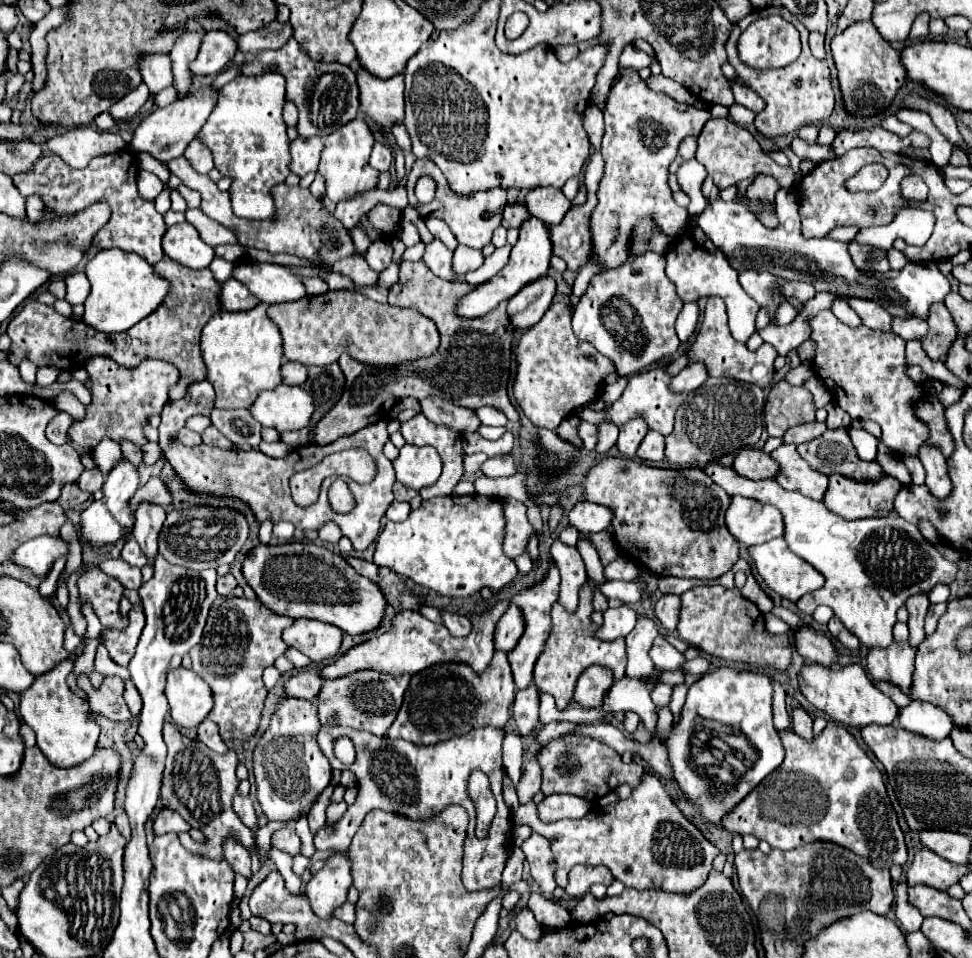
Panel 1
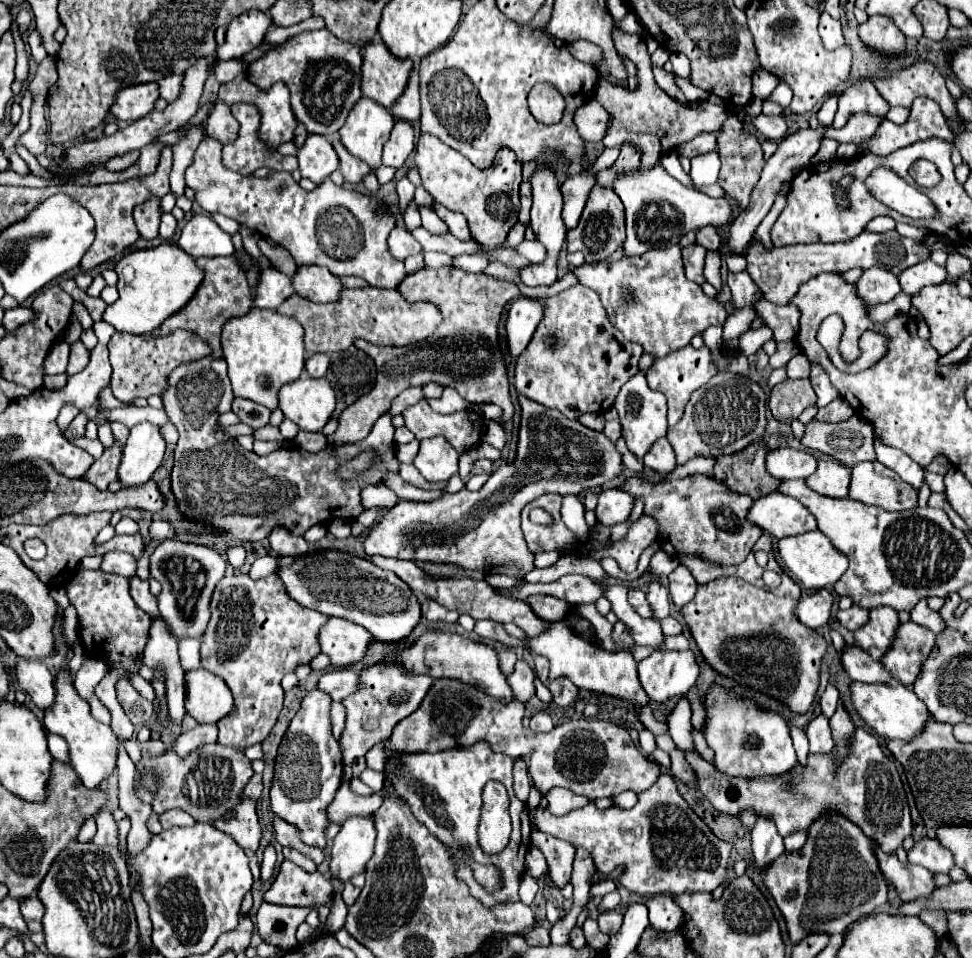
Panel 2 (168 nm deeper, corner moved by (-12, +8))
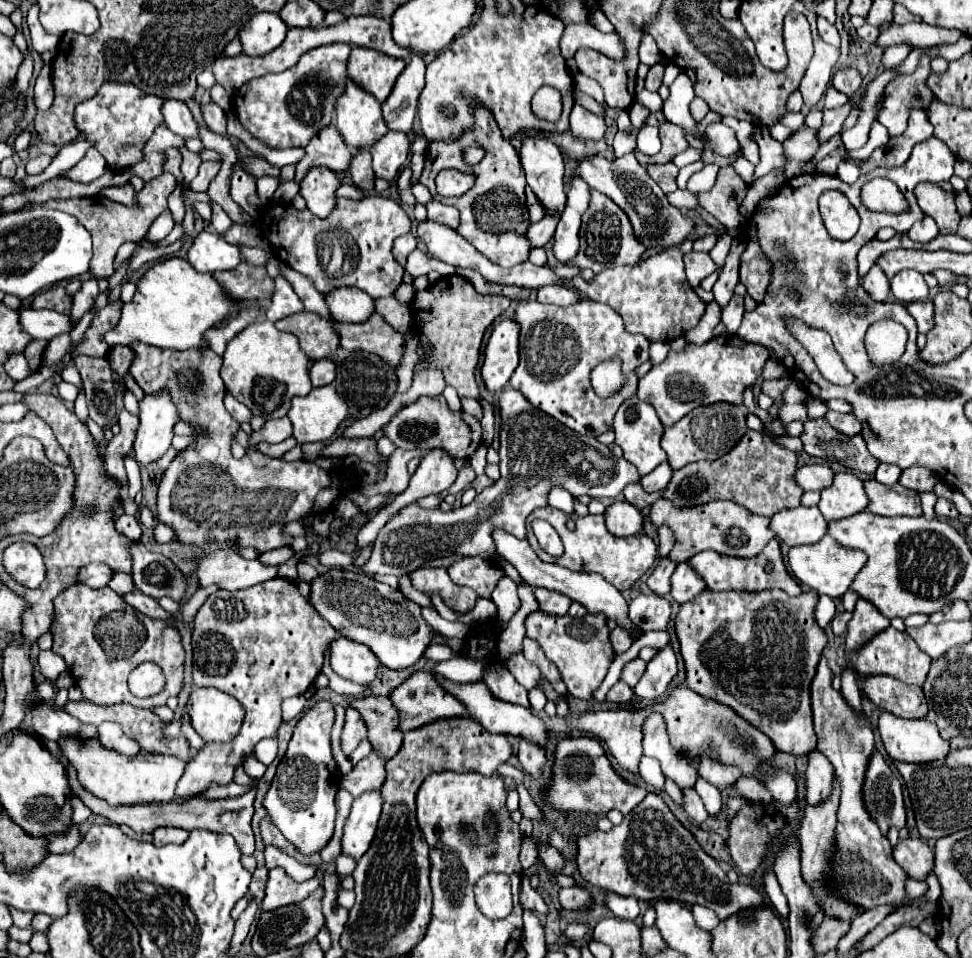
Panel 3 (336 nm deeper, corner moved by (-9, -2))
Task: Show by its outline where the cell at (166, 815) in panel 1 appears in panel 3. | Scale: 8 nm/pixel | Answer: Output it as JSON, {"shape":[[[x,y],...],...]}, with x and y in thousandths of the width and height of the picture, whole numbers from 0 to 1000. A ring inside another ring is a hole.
{"shape":[[[164,863],[157,867],[157,882],[168,884],[172,880],[186,880],[192,876],[192,867],[190,865],[180,865],[180,863]]]}

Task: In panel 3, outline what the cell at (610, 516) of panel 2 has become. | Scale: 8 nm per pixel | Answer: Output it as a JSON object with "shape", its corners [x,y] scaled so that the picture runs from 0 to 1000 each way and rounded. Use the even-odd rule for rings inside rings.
{"shape":[[[633,523],[622,533],[622,548],[635,561],[662,556],[662,538],[645,523]]]}

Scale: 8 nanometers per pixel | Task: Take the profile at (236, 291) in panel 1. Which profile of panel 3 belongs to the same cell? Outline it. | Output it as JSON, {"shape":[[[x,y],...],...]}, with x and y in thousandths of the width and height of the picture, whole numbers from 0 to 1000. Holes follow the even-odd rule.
{"shape":[[[283,289],[283,302],[281,302],[281,310],[279,310],[279,320],[275,323],[273,331],[277,335],[287,335],[295,329],[301,329],[306,325],[312,325],[312,316],[310,312],[303,308],[301,300],[291,291],[291,289]]]}

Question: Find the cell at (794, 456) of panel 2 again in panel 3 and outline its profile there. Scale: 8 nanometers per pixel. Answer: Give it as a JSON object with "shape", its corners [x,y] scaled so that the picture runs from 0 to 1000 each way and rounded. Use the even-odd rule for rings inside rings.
{"shape":[[[826,485],[818,492],[818,504],[826,513],[845,513],[855,506],[857,492],[849,485]]]}

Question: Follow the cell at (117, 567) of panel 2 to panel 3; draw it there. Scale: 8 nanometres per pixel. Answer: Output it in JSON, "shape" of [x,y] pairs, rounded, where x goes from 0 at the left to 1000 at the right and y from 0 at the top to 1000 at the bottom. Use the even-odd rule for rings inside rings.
{"shape":[[[92,588],[85,592],[79,600],[79,609],[87,609],[92,613],[108,613],[112,609],[112,602],[116,602],[116,594],[110,588]]]}

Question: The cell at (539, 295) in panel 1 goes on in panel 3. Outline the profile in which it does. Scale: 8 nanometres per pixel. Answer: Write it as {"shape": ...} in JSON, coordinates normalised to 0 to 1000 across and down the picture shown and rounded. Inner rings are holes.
{"shape":[[[520,333],[507,341],[499,362],[499,379],[495,383],[497,398],[503,408],[515,408],[526,396],[534,379],[534,341],[530,333]]]}

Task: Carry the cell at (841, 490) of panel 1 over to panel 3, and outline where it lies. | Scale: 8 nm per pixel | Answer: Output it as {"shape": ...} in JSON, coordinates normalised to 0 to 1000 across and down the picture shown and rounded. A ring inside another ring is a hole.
{"shape":[[[900,500],[888,502],[894,527],[892,533],[908,540],[923,540],[923,538],[933,538],[933,540],[943,540],[948,538],[948,523],[941,513],[929,510],[925,515],[921,508],[906,506]]]}

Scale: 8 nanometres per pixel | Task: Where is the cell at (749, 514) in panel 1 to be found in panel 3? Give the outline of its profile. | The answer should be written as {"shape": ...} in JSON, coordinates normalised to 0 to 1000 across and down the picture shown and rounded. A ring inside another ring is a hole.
{"shape":[[[841,529],[806,531],[793,540],[791,552],[812,571],[841,567],[851,552],[851,544]]]}

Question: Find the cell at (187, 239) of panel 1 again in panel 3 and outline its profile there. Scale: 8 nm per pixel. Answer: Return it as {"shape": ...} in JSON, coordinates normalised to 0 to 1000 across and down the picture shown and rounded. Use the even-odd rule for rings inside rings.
{"shape":[[[207,241],[192,262],[192,272],[199,281],[209,285],[242,281],[248,272],[248,262],[244,256],[234,254],[225,243]]]}

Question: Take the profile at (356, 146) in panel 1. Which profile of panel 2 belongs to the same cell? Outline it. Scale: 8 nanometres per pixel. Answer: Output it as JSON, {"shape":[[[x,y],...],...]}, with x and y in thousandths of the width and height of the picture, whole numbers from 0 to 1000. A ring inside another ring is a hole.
{"shape":[[[372,99],[350,135],[350,147],[364,164],[370,164],[383,176],[389,176],[393,151],[399,147],[403,133],[405,122],[401,116]]]}

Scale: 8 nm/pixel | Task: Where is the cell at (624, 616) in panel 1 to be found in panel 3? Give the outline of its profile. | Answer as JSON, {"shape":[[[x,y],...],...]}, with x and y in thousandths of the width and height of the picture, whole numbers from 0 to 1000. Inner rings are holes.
{"shape":[[[655,621],[647,629],[647,646],[659,659],[676,659],[686,657],[686,648],[690,642],[690,632],[684,623],[676,621]]]}

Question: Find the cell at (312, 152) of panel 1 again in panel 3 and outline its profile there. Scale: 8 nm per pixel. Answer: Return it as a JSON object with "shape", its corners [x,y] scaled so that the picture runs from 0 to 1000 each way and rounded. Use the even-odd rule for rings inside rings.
{"shape":[[[320,174],[310,187],[310,204],[316,210],[316,218],[334,229],[345,216],[345,197],[349,195],[347,183],[338,174]]]}

